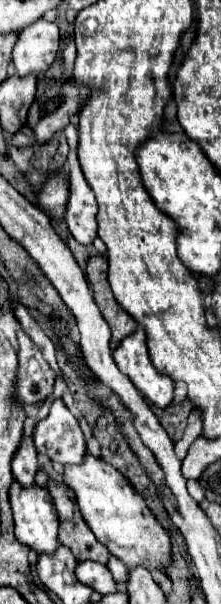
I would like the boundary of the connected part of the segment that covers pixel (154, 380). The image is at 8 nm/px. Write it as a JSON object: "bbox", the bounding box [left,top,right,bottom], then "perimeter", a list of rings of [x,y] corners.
{"bbox":[113,326,173,408],"perimeter":[[[141,326],[131,336],[127,336],[123,344],[119,344],[119,348],[113,352],[113,360],[117,368],[129,376],[135,388],[155,406],[165,408],[171,404],[173,380],[153,366],[147,352],[147,336]]]}

